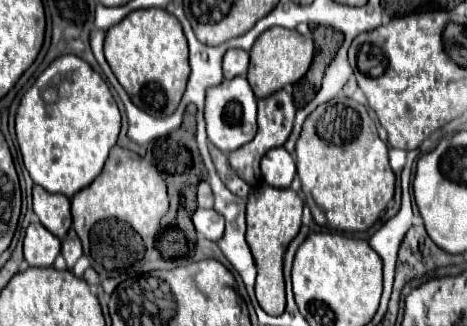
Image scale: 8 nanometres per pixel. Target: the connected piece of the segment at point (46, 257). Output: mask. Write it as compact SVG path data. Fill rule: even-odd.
M30 223L24 237L24 257L30 267L52 267L60 253L60 239L42 223Z

